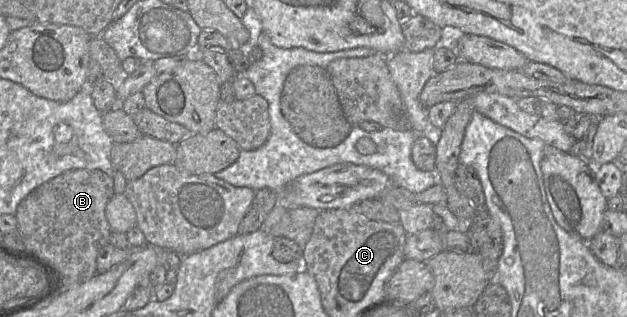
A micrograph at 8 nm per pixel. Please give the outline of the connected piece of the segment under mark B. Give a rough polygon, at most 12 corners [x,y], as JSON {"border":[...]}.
{"border":[[67,171],[17,207],[58,297],[97,275],[114,178]]}

